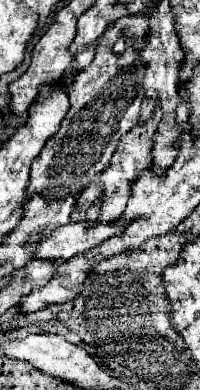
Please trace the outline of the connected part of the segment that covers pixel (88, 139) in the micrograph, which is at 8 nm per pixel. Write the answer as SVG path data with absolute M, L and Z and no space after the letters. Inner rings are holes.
M120 17L98 39L92 65L82 69L68 87L70 109L58 133L48 139L42 153L32 163L26 187L28 197L38 193L44 195L48 203L54 203L68 195L78 195L100 171L104 171L120 137L138 123L140 103L144 97L138 43L144 33L148 33L146 17ZM120 33L126 37L126 51L122 55L114 55L110 43L114 43Z

